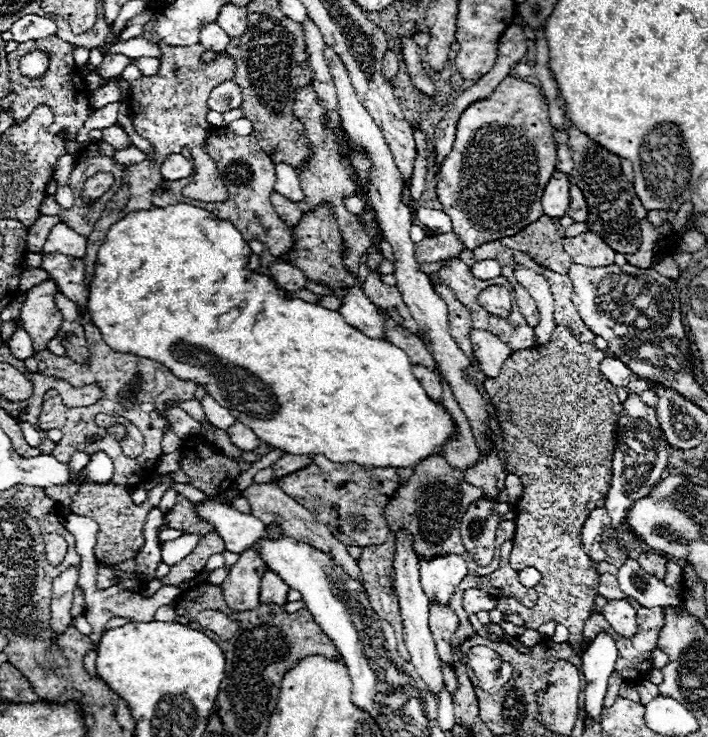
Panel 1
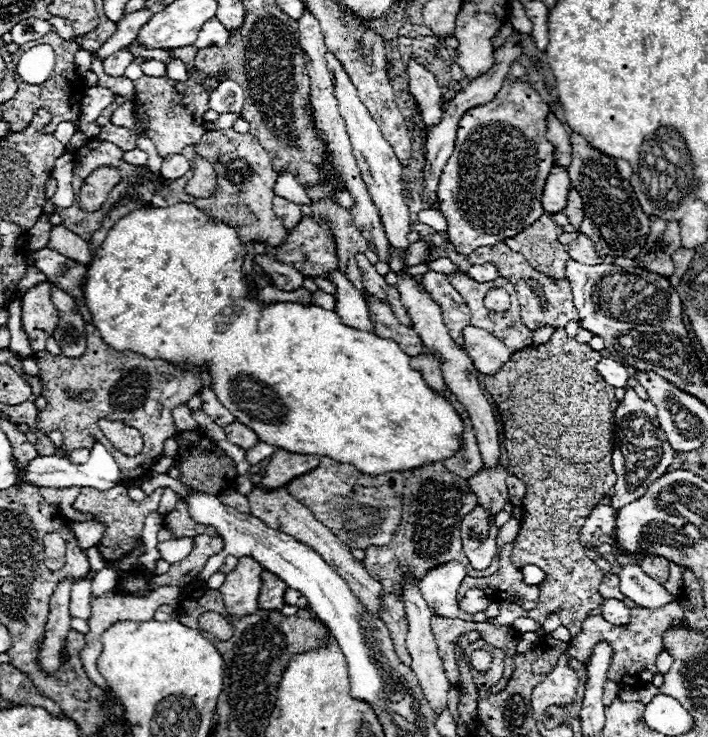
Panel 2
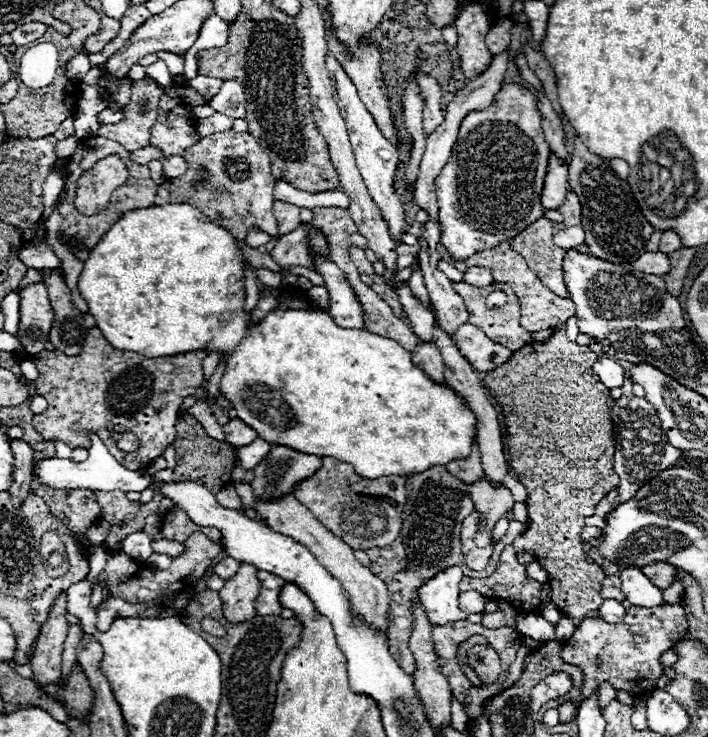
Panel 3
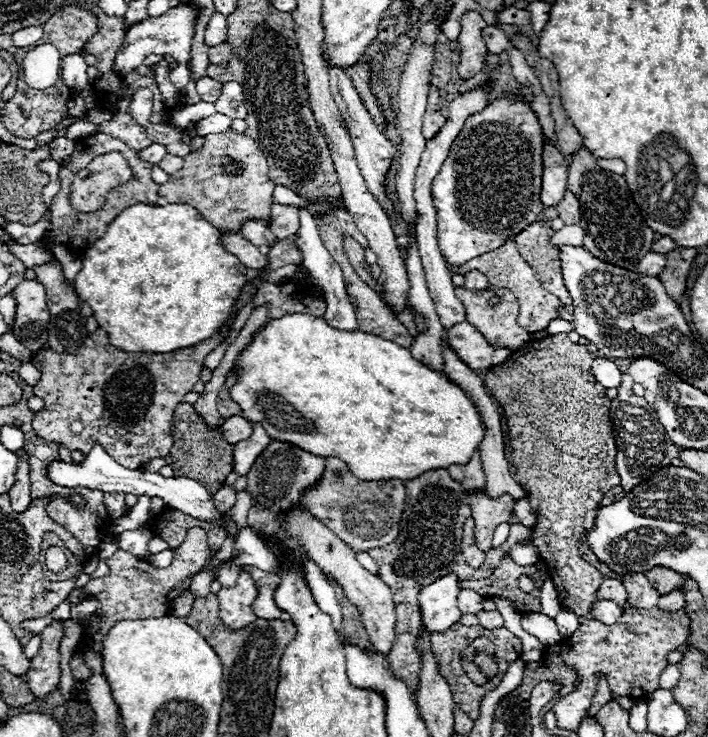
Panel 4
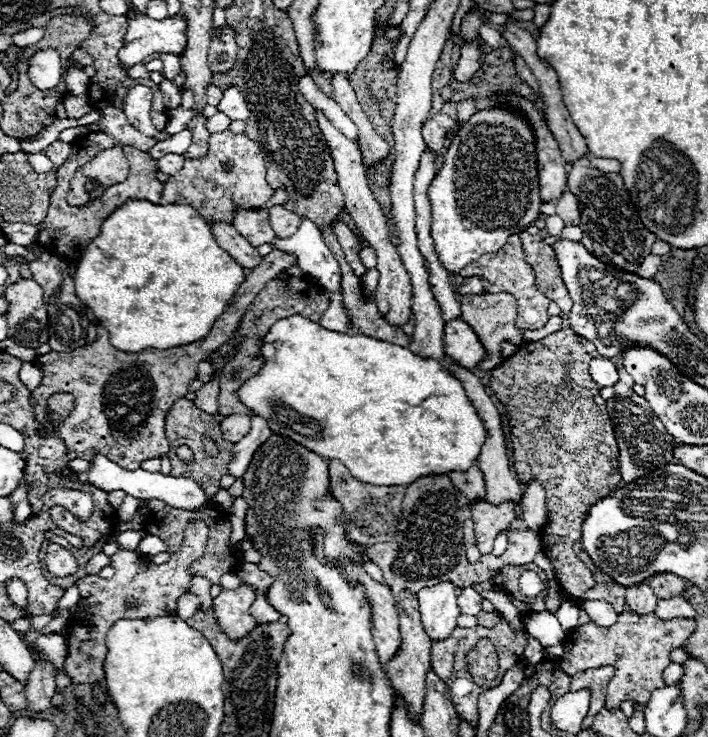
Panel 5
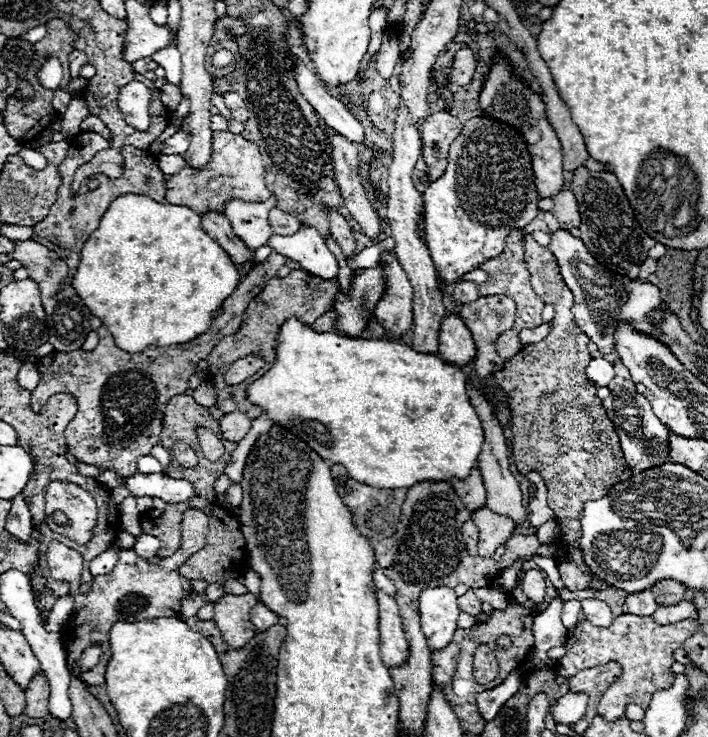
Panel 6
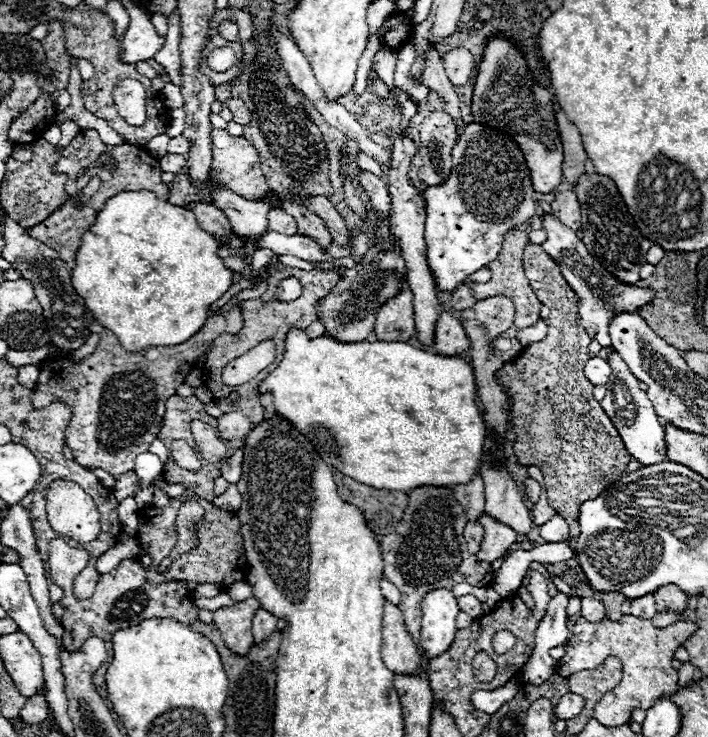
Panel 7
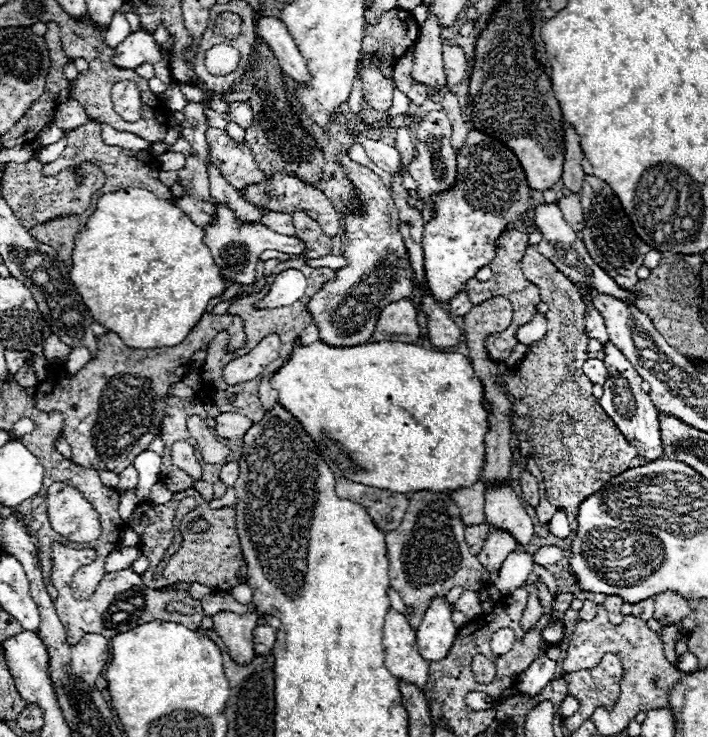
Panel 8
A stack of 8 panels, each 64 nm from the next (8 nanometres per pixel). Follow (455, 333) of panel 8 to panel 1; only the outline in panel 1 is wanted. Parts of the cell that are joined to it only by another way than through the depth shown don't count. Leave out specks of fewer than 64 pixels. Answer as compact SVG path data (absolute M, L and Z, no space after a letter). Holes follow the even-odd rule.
M472 330L470 338L472 338L472 348L476 352L474 356L476 356L476 362L478 362L480 370L488 378L498 376L504 360L510 356L512 350L498 336L494 336L486 330Z

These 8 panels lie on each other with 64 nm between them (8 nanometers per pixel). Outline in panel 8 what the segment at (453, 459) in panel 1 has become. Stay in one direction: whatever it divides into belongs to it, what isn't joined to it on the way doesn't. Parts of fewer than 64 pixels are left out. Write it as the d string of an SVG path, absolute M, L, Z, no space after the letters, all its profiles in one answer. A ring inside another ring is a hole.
M476 480L468 488L454 490L452 500L462 508L460 510L462 512L462 522L466 526L484 522L484 484L482 484L482 480Z

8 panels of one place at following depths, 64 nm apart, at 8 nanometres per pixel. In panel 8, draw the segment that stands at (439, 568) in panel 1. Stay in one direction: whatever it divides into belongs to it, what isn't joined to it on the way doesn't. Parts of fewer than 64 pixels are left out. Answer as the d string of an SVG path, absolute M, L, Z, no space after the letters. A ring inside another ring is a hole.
M444 596L432 598L430 606L424 612L422 624L416 630L418 650L428 662L442 660L454 644L458 628L452 622L454 604L448 604Z

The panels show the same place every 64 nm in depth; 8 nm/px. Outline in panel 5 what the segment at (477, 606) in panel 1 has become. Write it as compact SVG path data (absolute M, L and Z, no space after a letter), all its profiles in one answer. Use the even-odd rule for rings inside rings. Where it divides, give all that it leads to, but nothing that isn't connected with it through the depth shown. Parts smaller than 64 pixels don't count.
M462 588L458 596L458 608L462 614L478 614L482 612L482 596L474 588Z

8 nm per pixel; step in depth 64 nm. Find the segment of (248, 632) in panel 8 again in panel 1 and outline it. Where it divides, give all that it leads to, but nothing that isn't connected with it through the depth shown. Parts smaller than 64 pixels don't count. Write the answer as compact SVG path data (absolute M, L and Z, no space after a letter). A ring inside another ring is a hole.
M254 548L240 552L240 560L222 582L226 604L230 604L232 610L256 608L260 602L260 580L266 570L264 560Z

